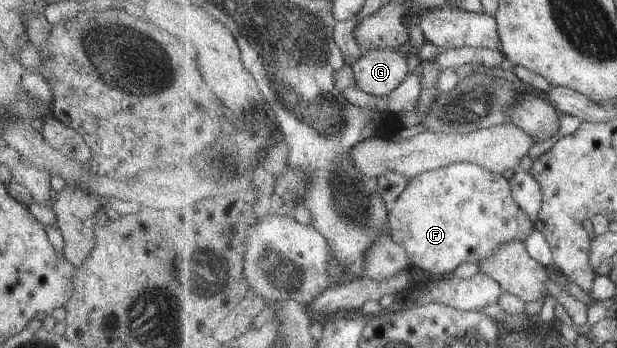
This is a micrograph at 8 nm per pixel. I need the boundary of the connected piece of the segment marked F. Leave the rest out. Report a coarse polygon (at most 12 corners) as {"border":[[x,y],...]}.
{"border":[[418,174],[393,238],[435,277],[536,229],[505,176]]}

